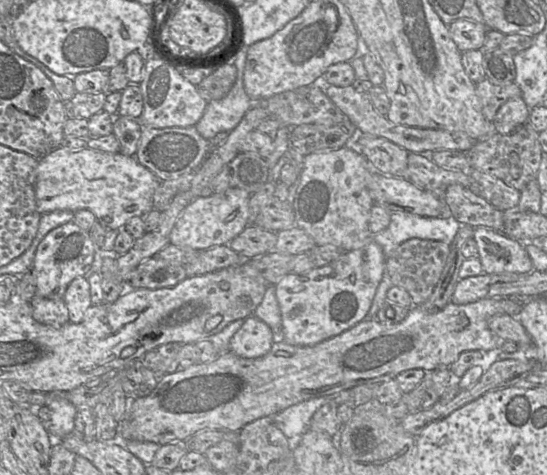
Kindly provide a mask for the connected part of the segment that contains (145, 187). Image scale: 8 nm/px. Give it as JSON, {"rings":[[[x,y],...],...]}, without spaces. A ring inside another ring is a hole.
{"rings":[[[56,148],[38,160],[35,199],[40,214],[56,210],[91,211],[97,221],[111,230],[121,230],[133,217],[144,217],[153,209],[157,178],[135,157],[84,148]]]}

